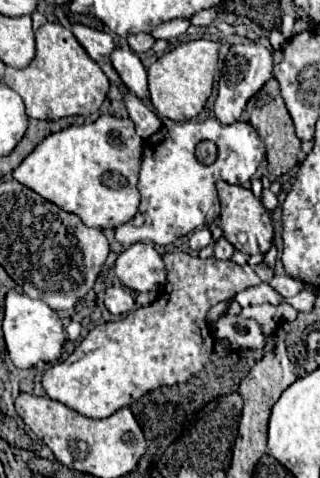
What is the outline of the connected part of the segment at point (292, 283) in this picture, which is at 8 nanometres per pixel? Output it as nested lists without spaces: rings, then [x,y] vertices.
[[[274,276],[270,280],[270,286],[280,292],[284,298],[290,298],[290,296],[296,296],[300,290],[302,290],[302,282],[292,278],[292,276]]]

